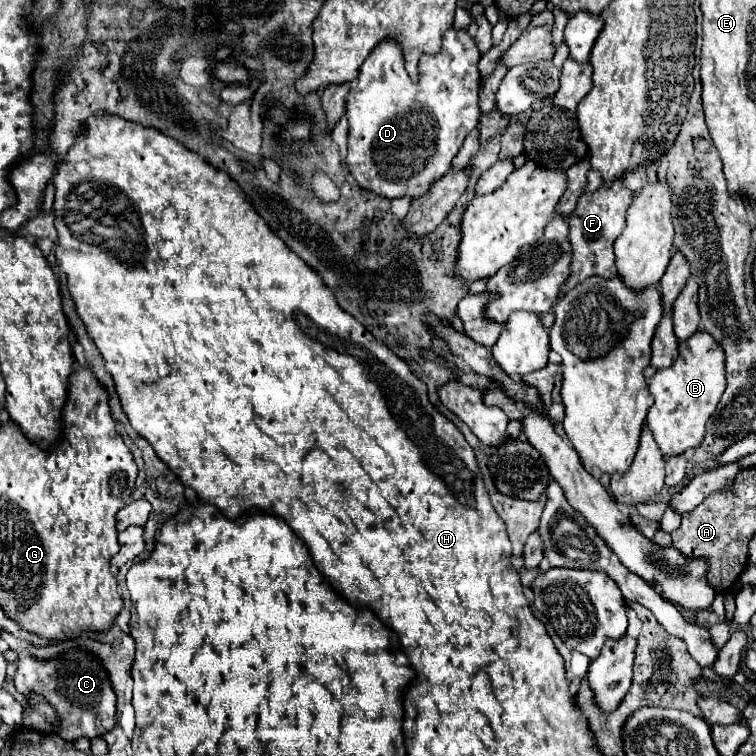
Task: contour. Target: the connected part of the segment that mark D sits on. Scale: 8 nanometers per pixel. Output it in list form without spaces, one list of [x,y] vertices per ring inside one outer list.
[[[450,28],[442,38],[442,50],[434,56],[426,54],[418,62],[418,82],[412,82],[402,60],[402,48],[394,38],[382,40],[360,66],[360,76],[352,82],[346,98],[348,116],[348,156],[346,166],[360,188],[372,190],[384,198],[418,198],[430,190],[430,184],[442,178],[458,154],[464,138],[476,128],[480,118],[478,72],[480,52],[476,40],[466,30]]]

